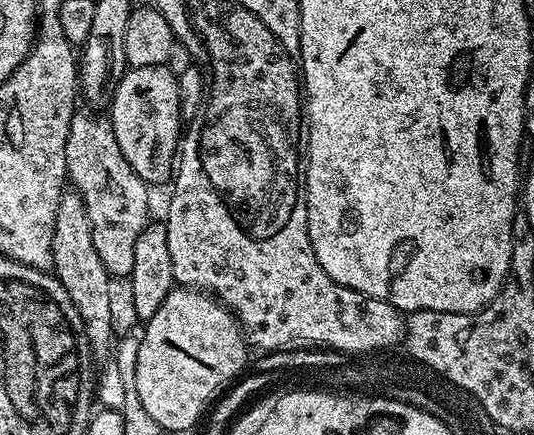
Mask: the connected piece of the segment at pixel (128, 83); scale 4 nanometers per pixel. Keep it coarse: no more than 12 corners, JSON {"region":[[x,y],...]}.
{"region":[[127,68],[108,116],[128,167],[169,182],[184,133],[178,78]]}

